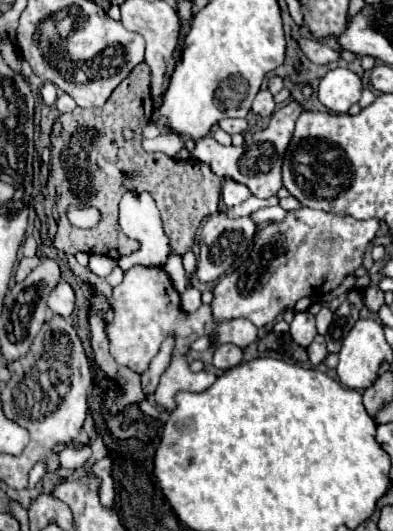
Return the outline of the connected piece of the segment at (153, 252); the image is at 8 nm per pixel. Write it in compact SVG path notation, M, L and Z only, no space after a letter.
M130 191L124 193L124 197L120 201L120 227L128 237L134 237L140 243L138 251L134 251L132 255L120 257L118 265L124 271L130 269L132 265L164 265L166 263L168 255L172 253L170 239L164 233L164 227L160 221L160 211L156 209L156 203L148 193L138 193L138 195L130 193Z

